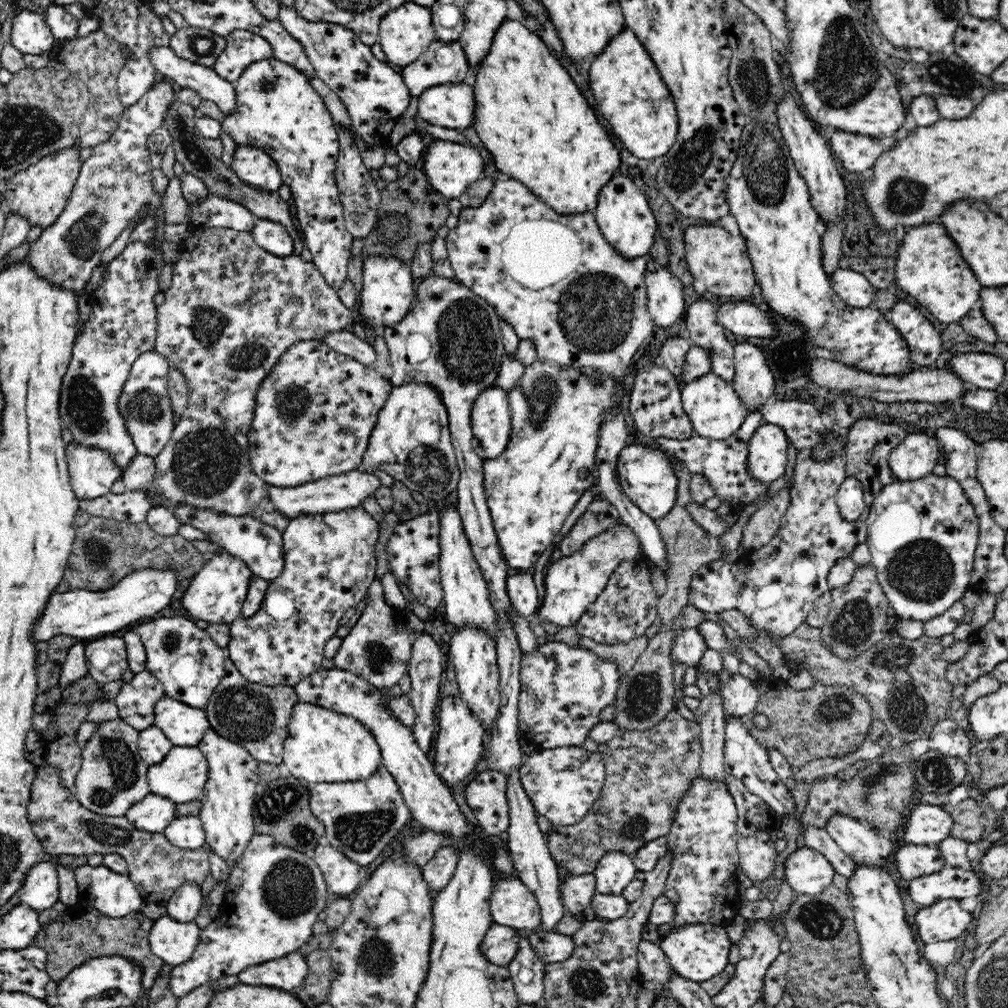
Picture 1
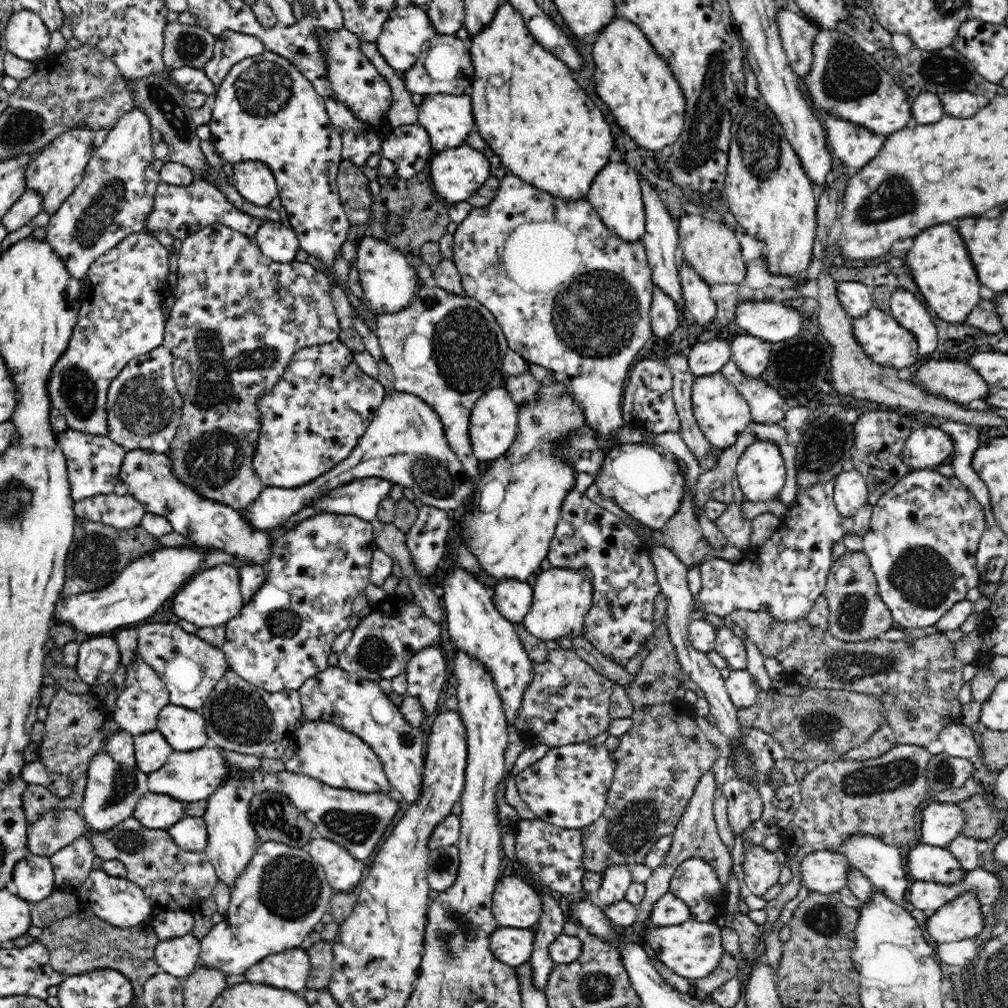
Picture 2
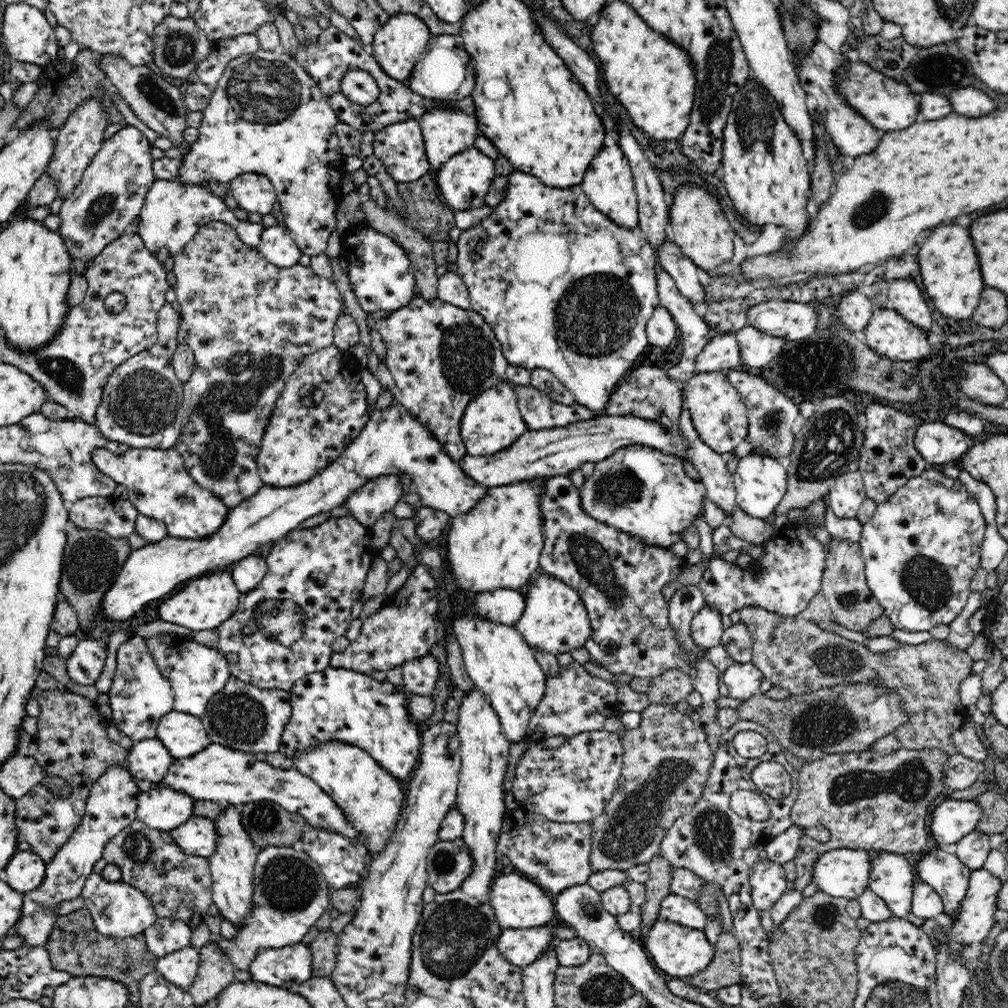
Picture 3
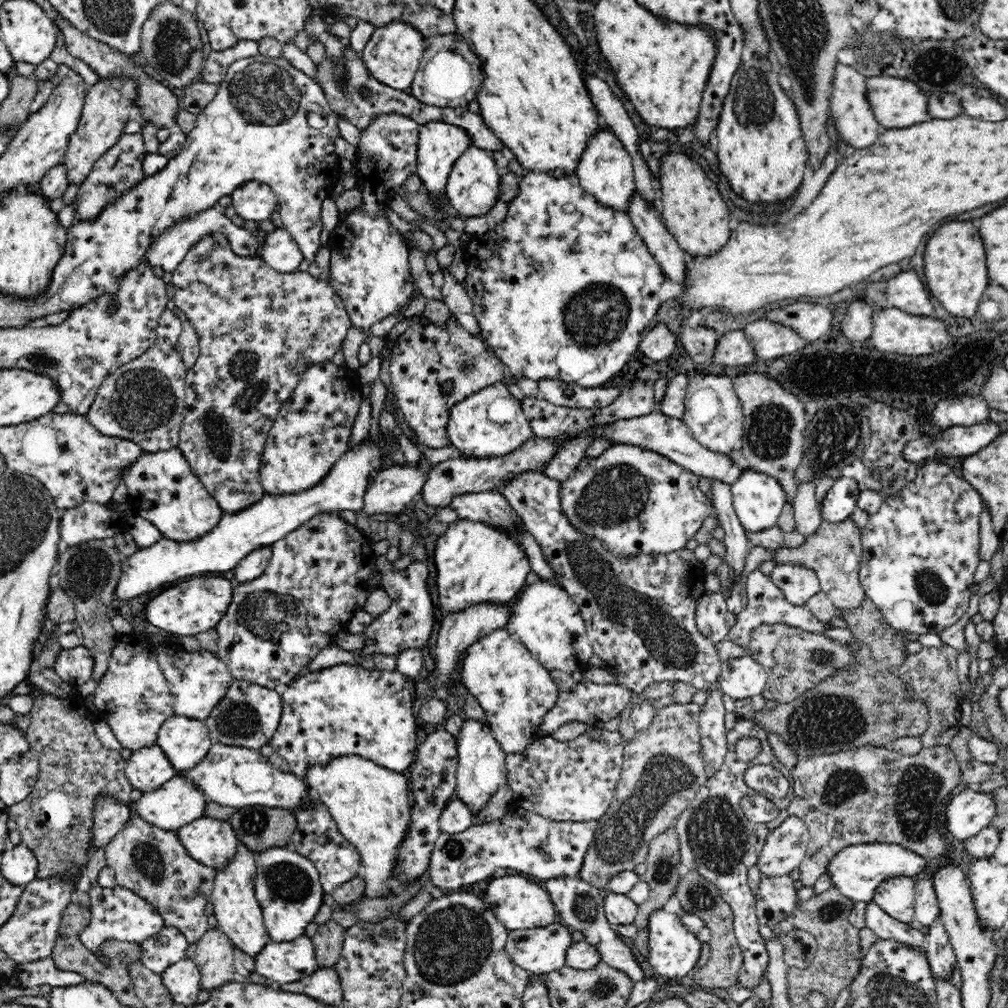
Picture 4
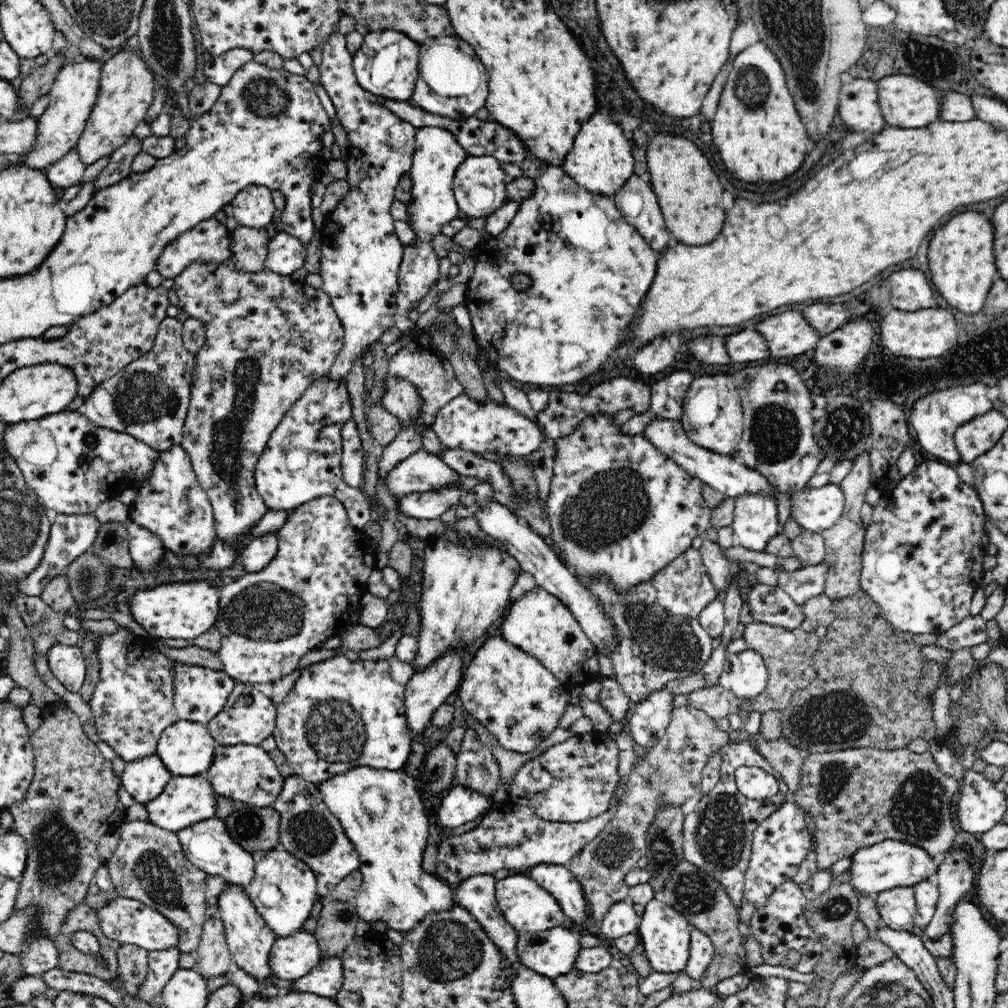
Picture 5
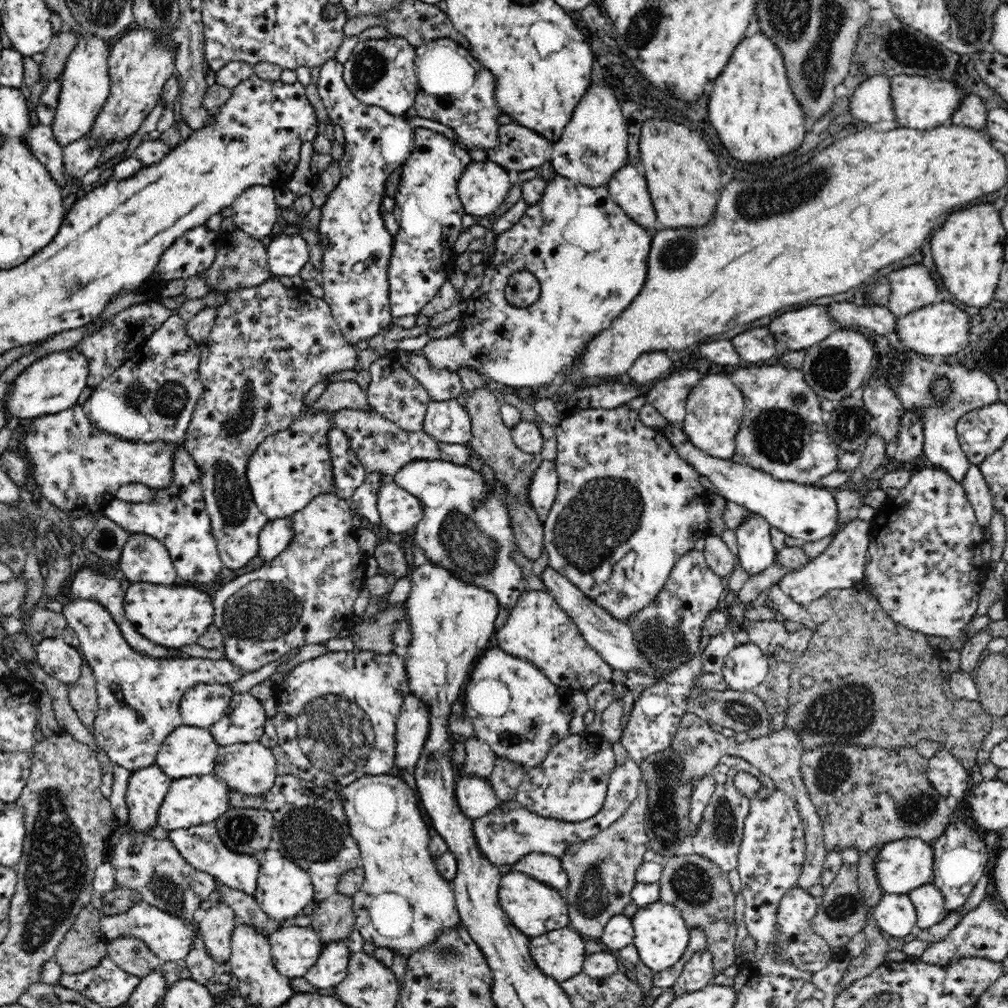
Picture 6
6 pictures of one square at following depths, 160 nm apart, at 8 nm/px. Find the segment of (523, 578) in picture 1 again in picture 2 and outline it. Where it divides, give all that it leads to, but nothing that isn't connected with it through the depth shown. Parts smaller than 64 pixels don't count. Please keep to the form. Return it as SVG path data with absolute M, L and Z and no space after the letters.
M516 579L493 582L490 595L496 610L512 624L520 623L532 606L532 588Z

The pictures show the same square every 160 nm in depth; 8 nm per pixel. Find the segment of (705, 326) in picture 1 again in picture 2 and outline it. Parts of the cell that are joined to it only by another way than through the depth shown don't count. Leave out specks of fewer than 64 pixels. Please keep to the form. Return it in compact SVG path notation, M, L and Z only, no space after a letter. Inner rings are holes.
M684 260L678 265L685 309L700 326L710 326L716 318L716 303L710 297L709 285ZM733 362L722 367L721 373L746 399L754 423L764 425L782 425L785 419L785 398L760 377L746 376Z

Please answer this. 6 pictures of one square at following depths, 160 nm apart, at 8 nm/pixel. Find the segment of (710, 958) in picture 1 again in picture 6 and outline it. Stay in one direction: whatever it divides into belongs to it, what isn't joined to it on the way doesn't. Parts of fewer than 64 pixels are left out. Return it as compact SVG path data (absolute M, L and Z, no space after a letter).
M658 901L646 906L638 907L632 916L632 926L635 932L633 945L638 951L639 958L654 972L674 966L682 958L689 940L689 926L682 918L679 908L673 904Z

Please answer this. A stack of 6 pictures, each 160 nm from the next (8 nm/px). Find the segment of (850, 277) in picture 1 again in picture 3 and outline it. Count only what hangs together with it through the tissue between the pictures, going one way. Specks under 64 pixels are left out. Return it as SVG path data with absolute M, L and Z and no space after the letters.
M848 292L848 296L840 300L840 318L846 324L846 328L854 330L854 334L862 334L873 311L873 302L860 292Z

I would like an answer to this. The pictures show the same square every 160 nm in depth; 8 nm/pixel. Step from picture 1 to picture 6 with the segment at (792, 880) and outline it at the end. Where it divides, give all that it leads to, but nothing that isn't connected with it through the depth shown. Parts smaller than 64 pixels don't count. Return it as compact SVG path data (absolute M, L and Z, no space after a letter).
M905 837L885 843L875 860L876 876L884 892L908 895L919 886L934 880L933 846L918 837Z

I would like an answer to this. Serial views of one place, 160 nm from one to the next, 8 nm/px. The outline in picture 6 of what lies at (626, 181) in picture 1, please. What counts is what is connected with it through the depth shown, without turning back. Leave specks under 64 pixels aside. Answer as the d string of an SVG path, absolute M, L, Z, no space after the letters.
M604 82L592 84L576 105L562 136L553 143L550 162L555 172L573 184L606 187L618 168L628 162L628 124L624 118L612 88Z

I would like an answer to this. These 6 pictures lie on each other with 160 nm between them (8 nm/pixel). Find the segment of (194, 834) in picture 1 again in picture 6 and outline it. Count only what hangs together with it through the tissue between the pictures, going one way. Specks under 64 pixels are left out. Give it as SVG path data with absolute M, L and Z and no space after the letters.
M215 822L191 828L169 832L169 842L178 852L198 870L215 876L218 880L233 889L238 889L250 896L256 892L259 875L259 862L256 857L246 853L232 853L219 837Z

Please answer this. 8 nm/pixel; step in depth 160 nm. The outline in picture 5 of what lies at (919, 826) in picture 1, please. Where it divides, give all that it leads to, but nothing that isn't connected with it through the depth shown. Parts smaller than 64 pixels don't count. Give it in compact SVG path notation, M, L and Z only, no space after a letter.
M973 770L964 774L958 799L958 822L962 830L971 834L988 832L1002 822L1007 811L1006 793Z

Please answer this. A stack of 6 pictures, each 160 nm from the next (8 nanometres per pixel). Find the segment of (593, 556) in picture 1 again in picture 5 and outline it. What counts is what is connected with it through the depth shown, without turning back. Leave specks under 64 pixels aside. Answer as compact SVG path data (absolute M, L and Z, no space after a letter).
M534 587L508 606L506 614L498 623L495 630L506 642L520 648L526 654L538 659L552 674L568 688L579 689L591 680L603 678L598 666L598 651L584 635L578 621L570 613L568 607L556 596L550 594L542 587Z

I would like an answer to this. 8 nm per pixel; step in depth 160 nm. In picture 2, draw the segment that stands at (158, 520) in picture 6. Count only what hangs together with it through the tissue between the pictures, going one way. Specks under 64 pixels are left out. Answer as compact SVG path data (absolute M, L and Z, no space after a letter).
M140 449L127 451L118 472L119 480L128 486L127 495L142 504L146 513L166 518L174 532L190 539L195 546L217 548L239 558L244 565L262 564L267 568L272 549L268 539L270 532L252 529L239 509L198 495L174 474L172 459L167 453Z

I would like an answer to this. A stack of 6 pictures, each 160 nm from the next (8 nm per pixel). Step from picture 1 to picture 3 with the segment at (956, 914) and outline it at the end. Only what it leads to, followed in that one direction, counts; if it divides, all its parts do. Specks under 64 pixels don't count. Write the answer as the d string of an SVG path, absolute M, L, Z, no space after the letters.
M985 868L973 870L969 876L969 887L965 899L959 908L959 915L945 930L958 942L970 945L986 938L996 924L994 914L999 909L998 895L1004 878L992 874Z

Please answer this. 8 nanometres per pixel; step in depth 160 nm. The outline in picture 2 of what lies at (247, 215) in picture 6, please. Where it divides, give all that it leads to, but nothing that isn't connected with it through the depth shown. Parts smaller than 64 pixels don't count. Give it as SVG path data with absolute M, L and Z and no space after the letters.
M246 161L235 164L232 183L242 198L259 207L268 208L278 192L276 179L264 163Z

